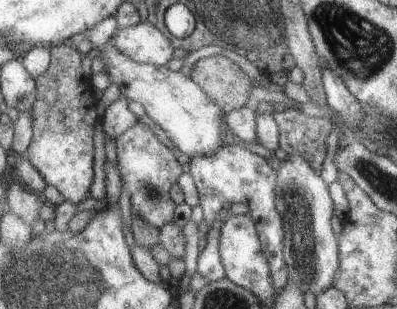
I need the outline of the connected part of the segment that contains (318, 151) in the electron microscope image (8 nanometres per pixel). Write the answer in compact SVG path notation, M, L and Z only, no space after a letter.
M291 107L281 112L275 112L272 116L278 127L276 146L279 146L286 154L301 154L311 164L311 167L316 172L319 172L321 163L323 163L323 158L325 157L325 151L323 150L325 137L331 129L330 120L311 116L307 117L304 113Z

